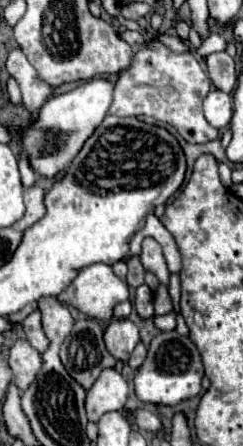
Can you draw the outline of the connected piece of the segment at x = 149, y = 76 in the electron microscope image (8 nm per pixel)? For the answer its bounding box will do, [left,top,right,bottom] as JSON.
[109,41,219,143]

